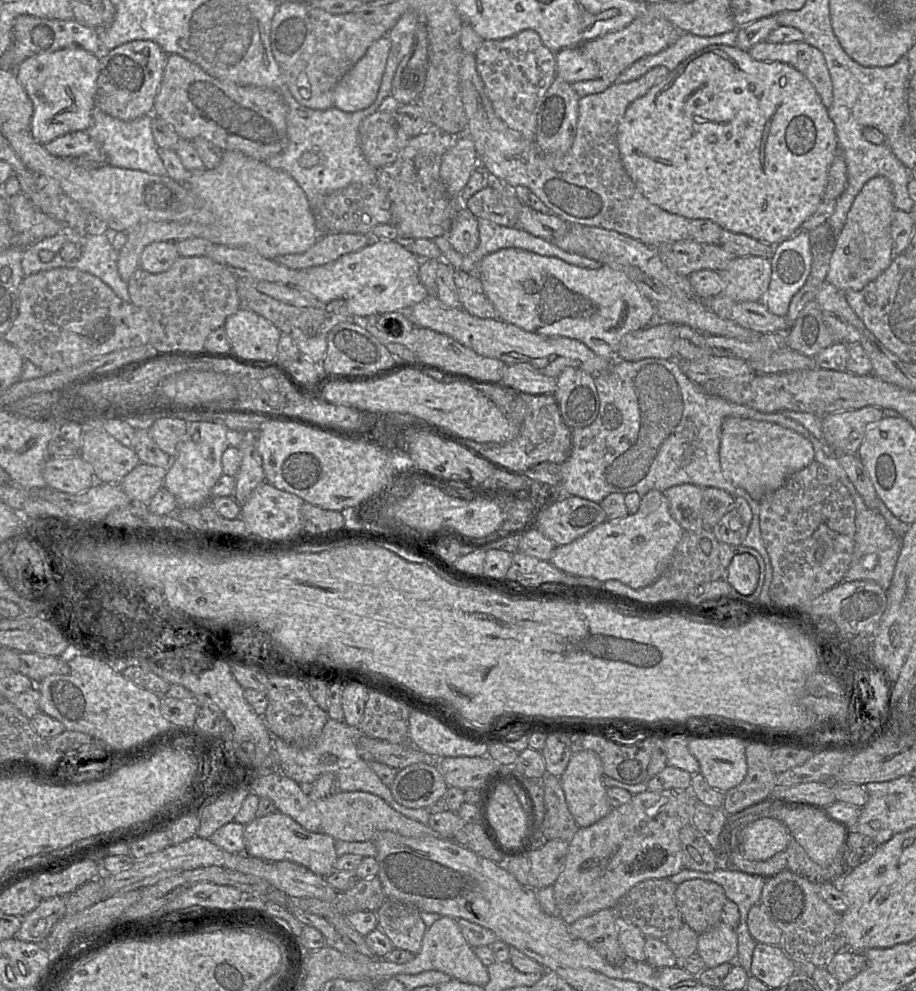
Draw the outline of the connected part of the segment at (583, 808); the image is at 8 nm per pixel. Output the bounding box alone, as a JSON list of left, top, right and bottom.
[560,750,614,828]

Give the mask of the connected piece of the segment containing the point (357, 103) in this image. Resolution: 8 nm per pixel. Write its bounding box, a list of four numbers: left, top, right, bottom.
[333,34,391,113]

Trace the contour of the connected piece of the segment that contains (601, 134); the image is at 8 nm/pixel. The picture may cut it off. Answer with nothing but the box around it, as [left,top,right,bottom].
[459,53,689,248]

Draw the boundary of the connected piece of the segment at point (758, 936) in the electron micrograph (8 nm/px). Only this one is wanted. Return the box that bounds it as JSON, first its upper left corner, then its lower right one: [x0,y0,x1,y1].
[747,903,782,946]

